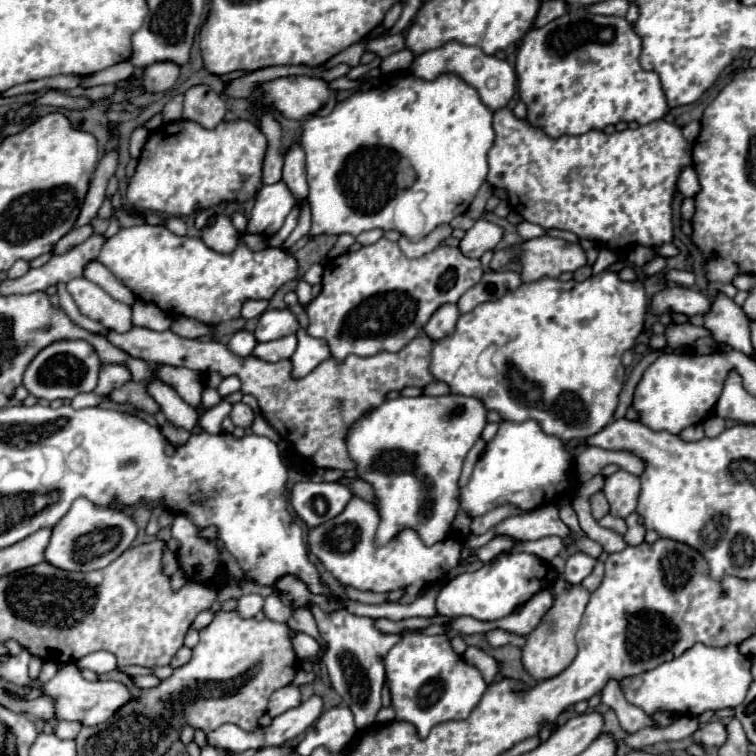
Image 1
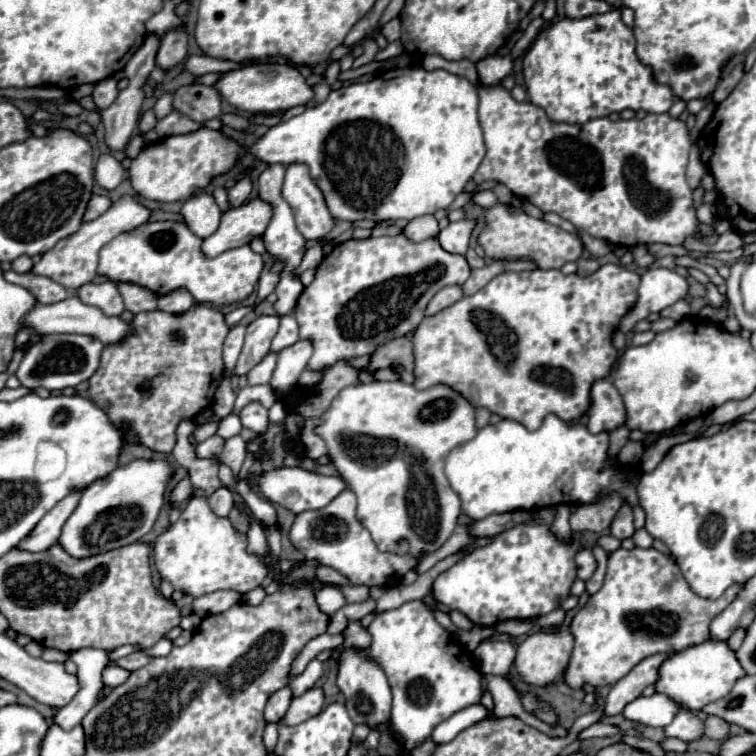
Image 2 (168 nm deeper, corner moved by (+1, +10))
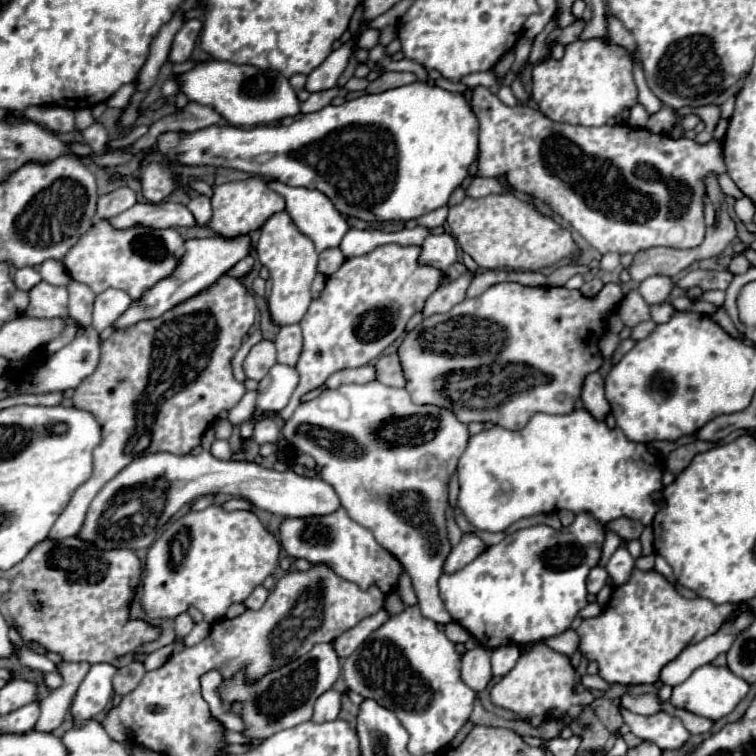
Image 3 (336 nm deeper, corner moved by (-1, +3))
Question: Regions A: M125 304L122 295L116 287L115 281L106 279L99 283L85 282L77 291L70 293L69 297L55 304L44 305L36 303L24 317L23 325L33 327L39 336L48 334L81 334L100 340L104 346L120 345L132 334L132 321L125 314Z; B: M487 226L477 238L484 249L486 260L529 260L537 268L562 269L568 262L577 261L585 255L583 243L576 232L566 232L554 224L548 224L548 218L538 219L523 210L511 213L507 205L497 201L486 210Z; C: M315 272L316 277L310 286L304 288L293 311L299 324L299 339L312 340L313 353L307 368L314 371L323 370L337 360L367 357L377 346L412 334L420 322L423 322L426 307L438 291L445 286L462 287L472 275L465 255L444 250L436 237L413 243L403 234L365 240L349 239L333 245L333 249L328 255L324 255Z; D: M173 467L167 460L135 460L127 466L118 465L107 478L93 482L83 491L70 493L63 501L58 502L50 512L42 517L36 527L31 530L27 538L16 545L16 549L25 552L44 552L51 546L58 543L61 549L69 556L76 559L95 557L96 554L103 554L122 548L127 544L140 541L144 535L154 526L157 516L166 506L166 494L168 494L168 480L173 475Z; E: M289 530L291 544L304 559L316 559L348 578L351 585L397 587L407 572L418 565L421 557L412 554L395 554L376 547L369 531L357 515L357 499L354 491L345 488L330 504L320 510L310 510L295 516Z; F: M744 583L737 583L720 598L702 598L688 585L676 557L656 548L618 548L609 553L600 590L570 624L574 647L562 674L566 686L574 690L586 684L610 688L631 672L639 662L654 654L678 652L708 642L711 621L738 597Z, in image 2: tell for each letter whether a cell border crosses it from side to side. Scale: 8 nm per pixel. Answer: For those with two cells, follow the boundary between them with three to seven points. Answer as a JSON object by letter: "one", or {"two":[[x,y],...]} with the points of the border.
{"A":{"two":[[72,293],[81,301],[97,306],[107,315],[117,315],[120,317]]},"B":"one","C":"one","D":{"two":[[81,491],[75,508],[61,525],[57,542]]},"E":"one","F":"one"}

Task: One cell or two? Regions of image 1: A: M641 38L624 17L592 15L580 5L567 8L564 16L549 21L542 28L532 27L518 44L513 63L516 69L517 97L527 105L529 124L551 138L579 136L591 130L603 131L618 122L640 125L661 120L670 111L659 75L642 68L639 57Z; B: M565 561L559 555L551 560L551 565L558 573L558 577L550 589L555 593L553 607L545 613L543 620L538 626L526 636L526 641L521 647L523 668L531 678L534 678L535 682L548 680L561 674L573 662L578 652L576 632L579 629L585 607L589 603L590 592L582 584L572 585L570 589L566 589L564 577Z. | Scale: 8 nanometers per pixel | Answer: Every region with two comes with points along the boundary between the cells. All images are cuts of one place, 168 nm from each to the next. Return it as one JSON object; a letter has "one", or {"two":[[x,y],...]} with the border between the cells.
{"A":"one","B":"one"}

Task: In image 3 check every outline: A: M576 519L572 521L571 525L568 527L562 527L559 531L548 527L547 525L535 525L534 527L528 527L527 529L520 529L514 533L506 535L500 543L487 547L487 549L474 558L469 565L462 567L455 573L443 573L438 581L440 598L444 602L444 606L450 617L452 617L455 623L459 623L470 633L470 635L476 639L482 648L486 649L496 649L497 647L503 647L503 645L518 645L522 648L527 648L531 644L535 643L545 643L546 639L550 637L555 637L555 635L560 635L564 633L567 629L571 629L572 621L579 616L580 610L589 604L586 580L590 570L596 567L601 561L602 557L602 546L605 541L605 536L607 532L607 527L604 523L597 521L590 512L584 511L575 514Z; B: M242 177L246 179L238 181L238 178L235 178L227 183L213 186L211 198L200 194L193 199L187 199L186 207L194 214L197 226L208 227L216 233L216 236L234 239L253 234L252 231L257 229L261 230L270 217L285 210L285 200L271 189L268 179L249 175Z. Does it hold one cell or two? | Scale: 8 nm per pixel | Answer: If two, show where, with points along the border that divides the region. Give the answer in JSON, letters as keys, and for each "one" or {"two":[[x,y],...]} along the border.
{"A":"one","B":{"two":[[210,198],[211,212],[206,226]]}}

